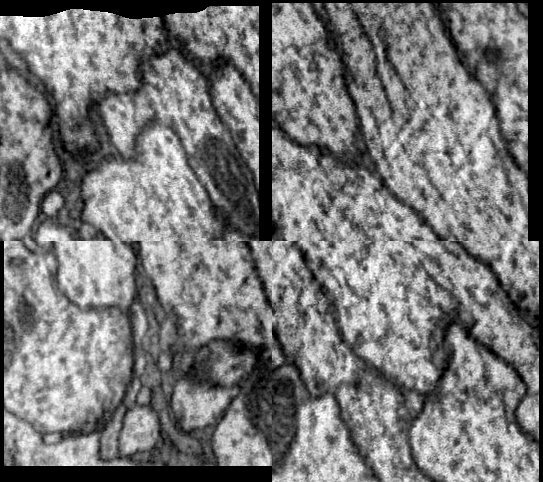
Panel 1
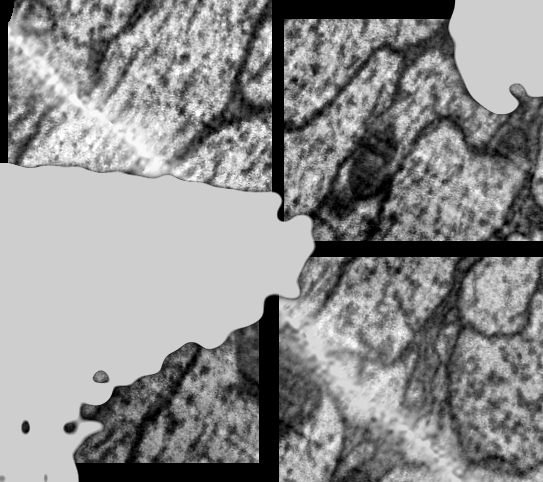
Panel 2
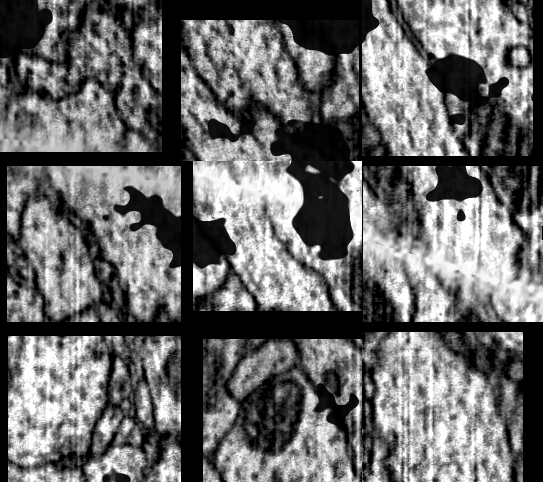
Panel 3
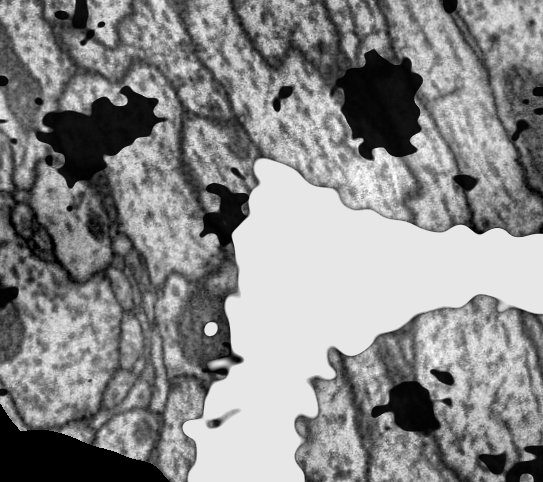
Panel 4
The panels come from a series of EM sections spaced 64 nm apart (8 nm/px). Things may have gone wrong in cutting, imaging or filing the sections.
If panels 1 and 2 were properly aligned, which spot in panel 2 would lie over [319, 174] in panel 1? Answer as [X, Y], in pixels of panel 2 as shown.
[266, 142]

